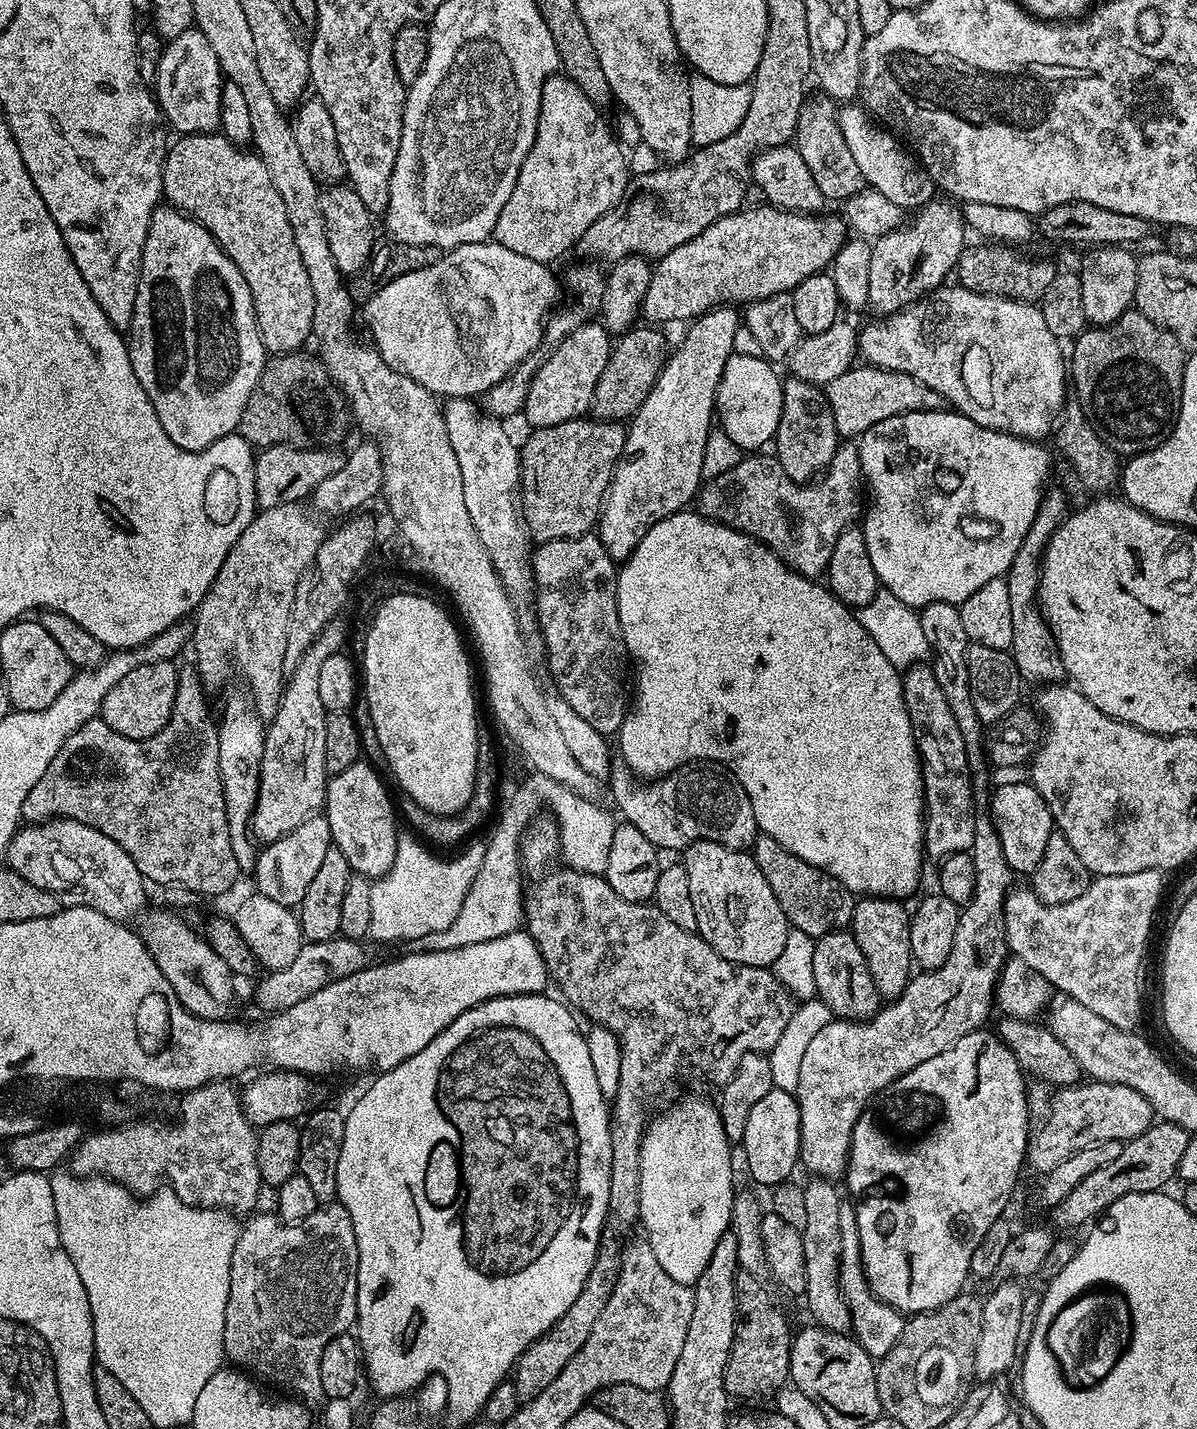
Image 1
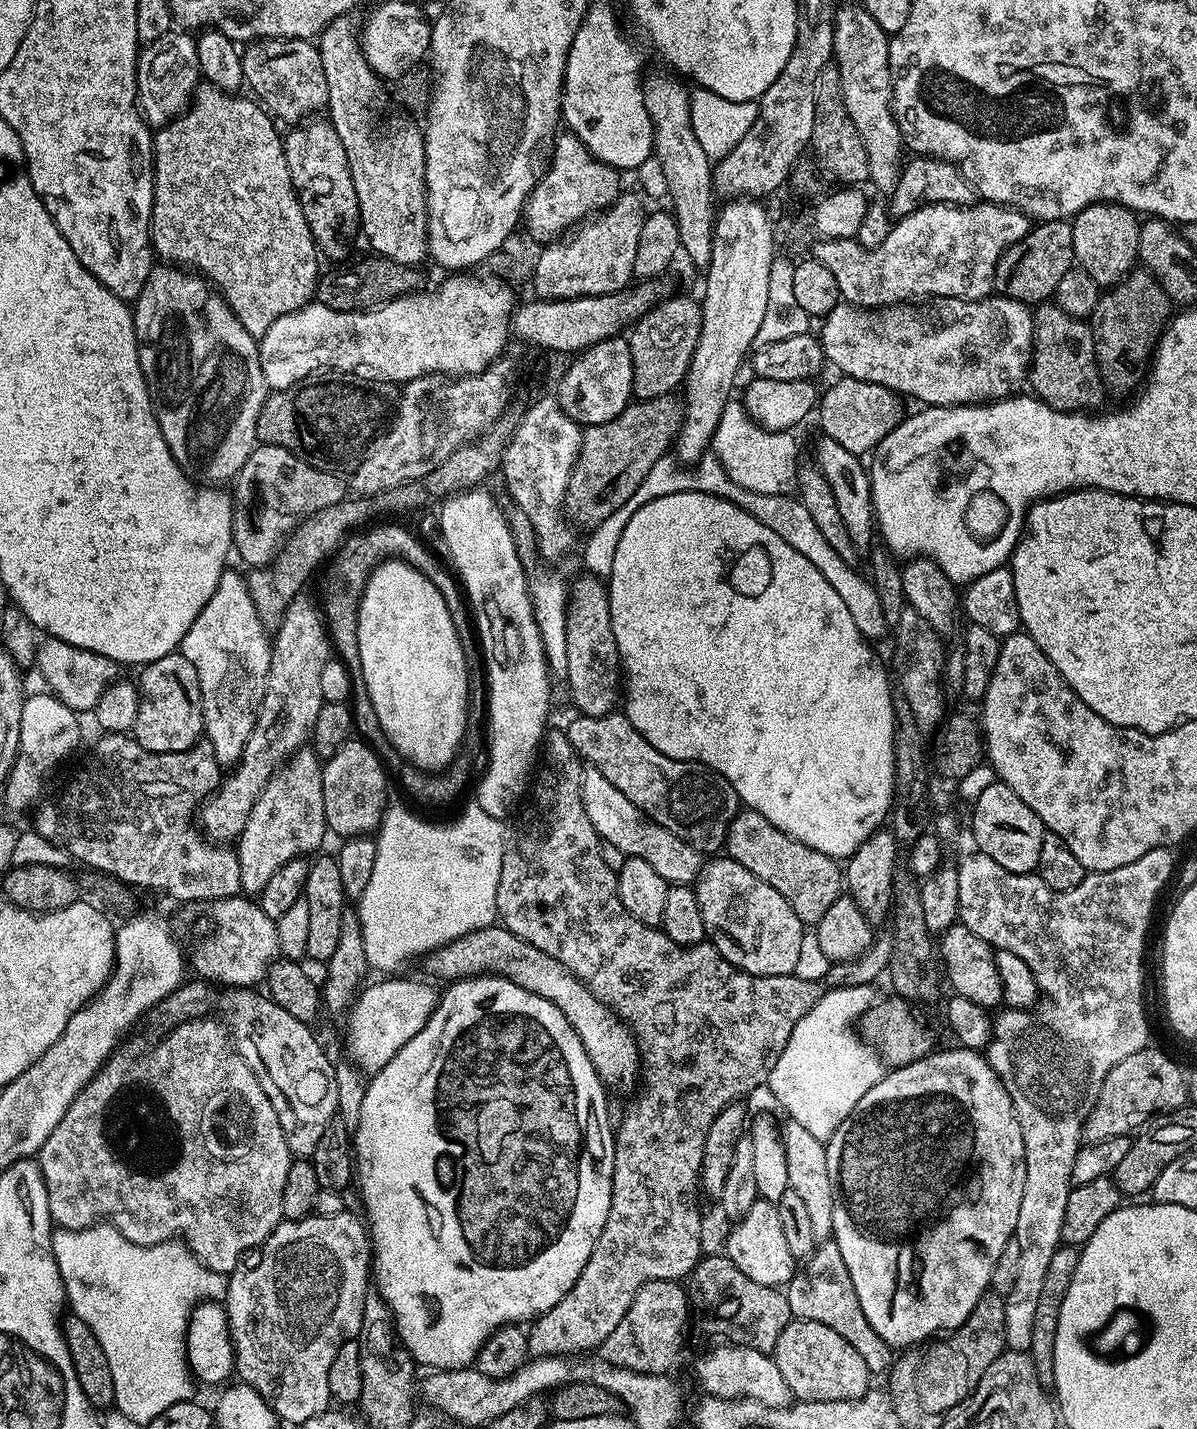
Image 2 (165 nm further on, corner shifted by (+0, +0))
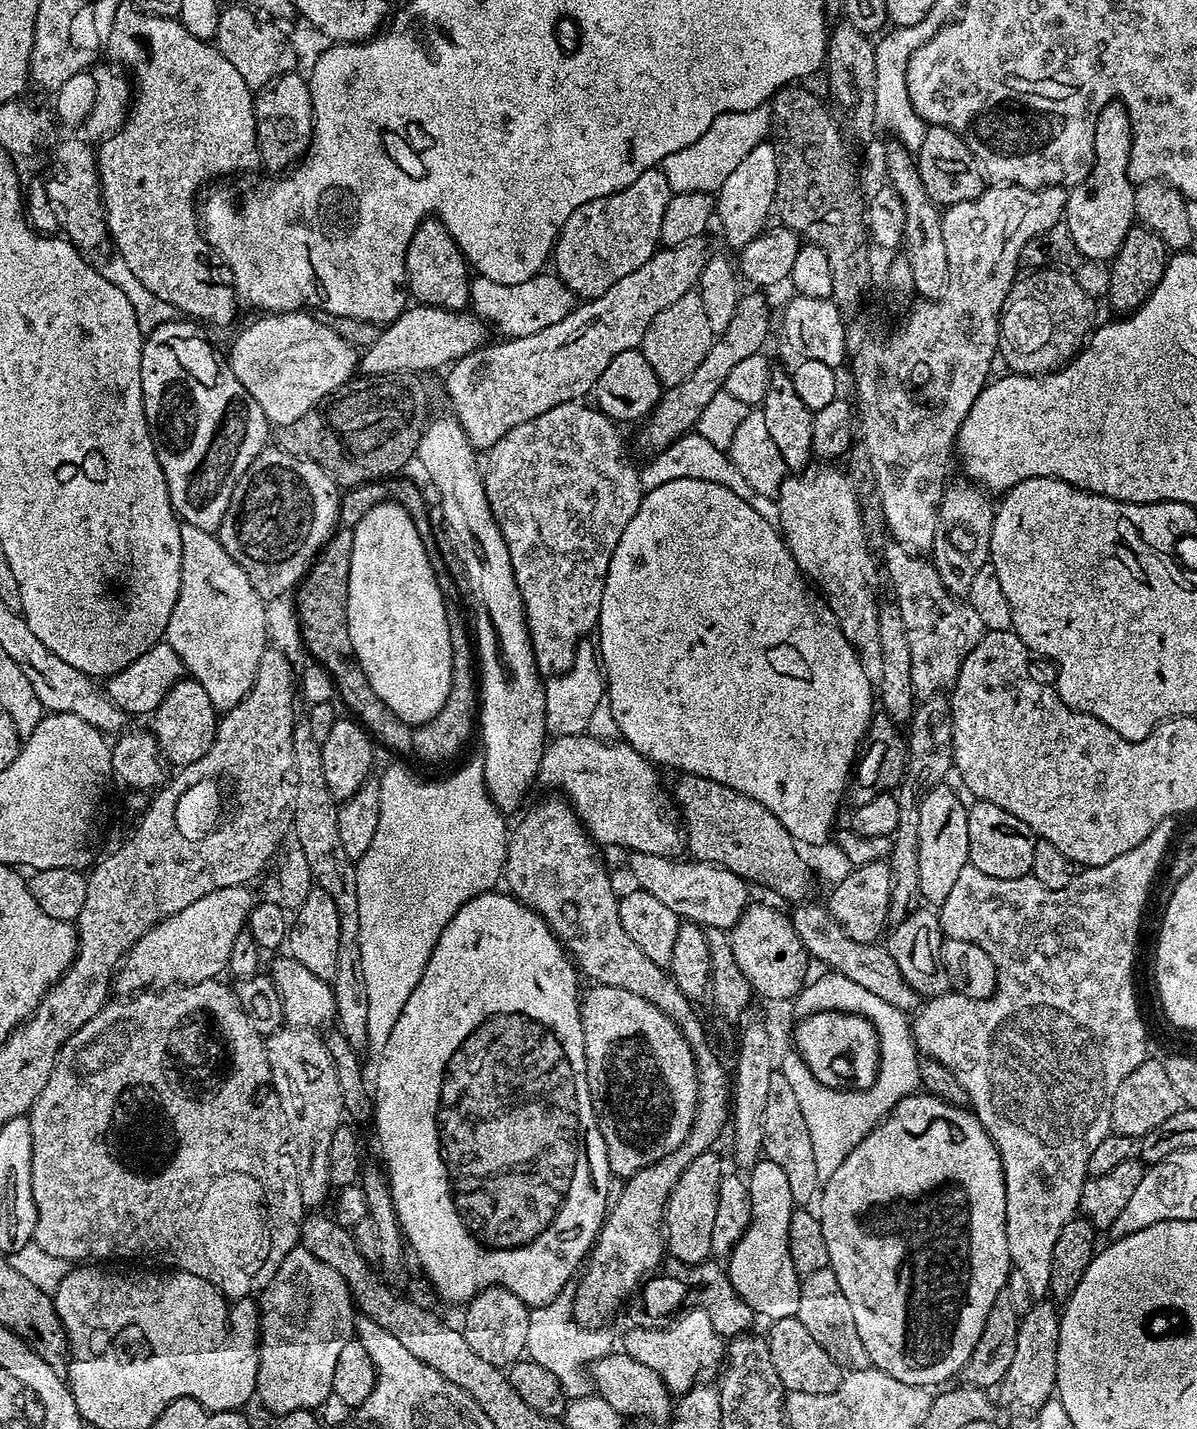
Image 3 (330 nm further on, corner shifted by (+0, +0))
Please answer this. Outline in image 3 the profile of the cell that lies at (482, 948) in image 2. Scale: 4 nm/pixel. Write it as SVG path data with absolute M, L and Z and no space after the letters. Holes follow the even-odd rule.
M597 983L591 987L580 997L588 1089L606 1142L613 1177L627 1178L666 1158L666 1154L686 1142L696 1117L696 1103L700 1101L700 1077L687 1038L659 1006L646 1002L646 998L638 994L630 994L630 990Z

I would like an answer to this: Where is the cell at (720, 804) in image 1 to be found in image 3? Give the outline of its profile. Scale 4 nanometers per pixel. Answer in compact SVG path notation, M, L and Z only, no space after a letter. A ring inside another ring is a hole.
M583 734L557 736L545 747L538 780L548 788L565 788L568 791L567 799L597 845L617 844L620 848L632 848L633 853L649 852L652 856L672 858L677 855L679 848L685 847L686 840L682 835L682 824L674 811L673 801L669 793L668 796L664 793L660 776L656 772L659 772L657 765L638 754L638 750L634 750L629 744L609 742L607 739Z

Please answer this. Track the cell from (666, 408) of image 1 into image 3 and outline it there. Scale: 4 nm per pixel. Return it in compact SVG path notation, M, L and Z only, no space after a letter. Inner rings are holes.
M772 142L759 144L754 146L754 150L750 150L750 154L746 154L746 158L742 158L742 162L730 174L730 178L726 178L726 182L722 182L722 186L718 189L718 195L714 200L714 212L718 217L718 224L720 220L721 230L724 231L724 240L733 250L743 248L754 237L765 231L767 224L764 223L767 222L768 215L771 217L774 212L779 165L780 158L777 145Z

